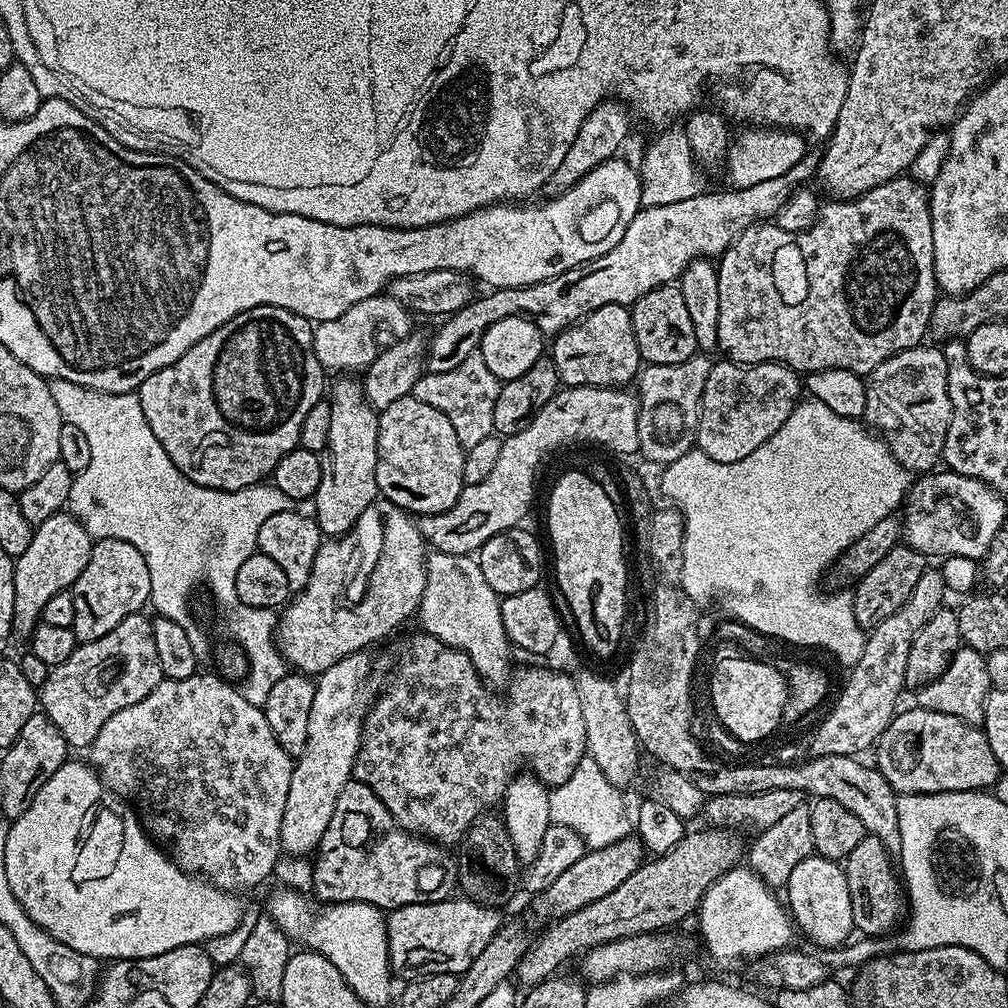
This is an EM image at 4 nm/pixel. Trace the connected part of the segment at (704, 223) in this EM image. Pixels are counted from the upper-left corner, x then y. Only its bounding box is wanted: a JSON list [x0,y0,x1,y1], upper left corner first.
[424,154,818,372]

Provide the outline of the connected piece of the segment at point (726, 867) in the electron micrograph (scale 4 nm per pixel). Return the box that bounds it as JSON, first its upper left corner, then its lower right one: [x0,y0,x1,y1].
[514,826,746,990]

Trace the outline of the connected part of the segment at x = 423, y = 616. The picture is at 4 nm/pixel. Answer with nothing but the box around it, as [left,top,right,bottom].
[416,550,513,688]

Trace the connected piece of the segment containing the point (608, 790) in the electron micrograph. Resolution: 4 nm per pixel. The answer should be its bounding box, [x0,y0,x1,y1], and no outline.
[549,754,634,849]

